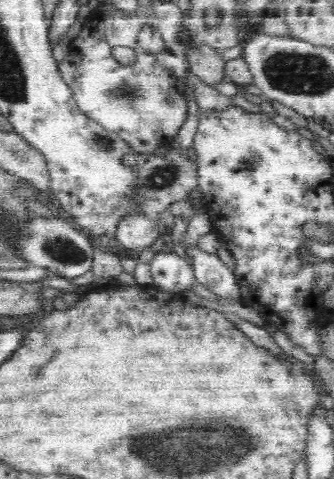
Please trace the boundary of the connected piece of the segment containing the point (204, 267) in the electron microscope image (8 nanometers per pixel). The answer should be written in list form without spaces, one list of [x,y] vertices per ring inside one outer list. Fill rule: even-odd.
[[[196,246],[186,248],[185,252],[198,284],[220,295],[224,301],[240,301],[243,288],[237,284],[235,273],[220,260],[218,254],[208,253]]]

